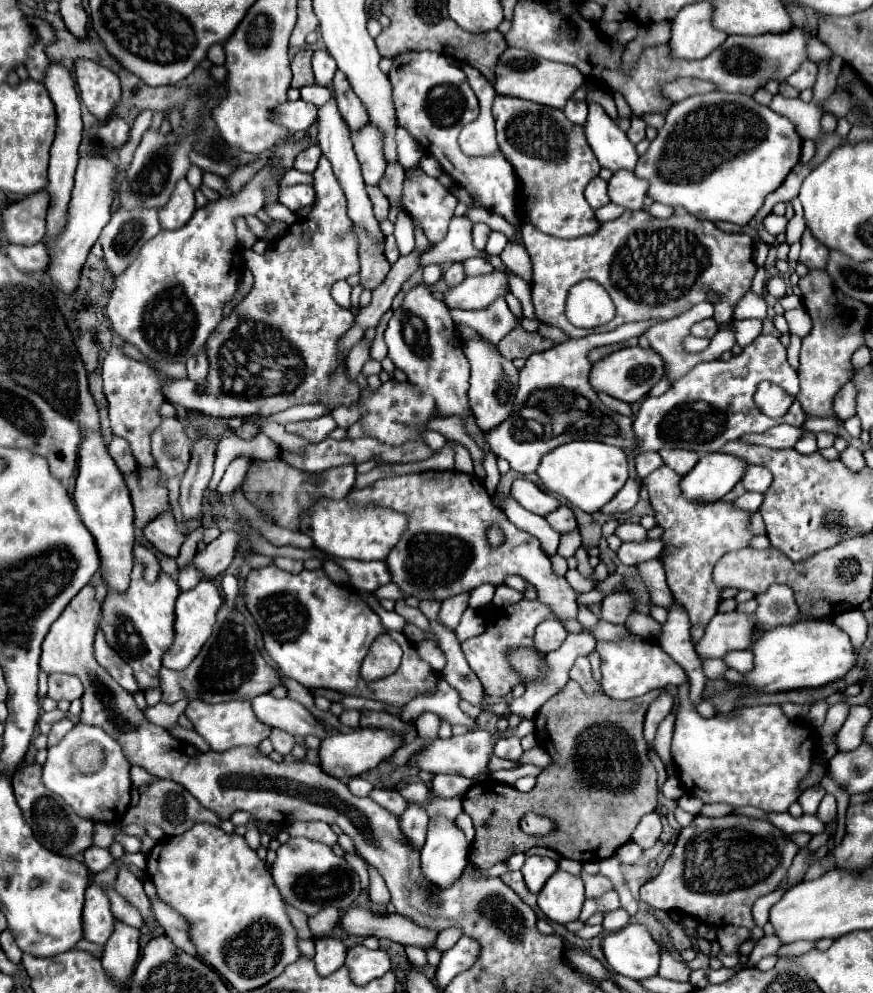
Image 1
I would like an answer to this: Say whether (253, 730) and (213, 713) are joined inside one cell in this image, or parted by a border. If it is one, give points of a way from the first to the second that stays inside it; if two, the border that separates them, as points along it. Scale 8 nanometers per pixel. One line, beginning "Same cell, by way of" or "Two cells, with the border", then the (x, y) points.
Same cell, by way of (247, 722), (223, 724)

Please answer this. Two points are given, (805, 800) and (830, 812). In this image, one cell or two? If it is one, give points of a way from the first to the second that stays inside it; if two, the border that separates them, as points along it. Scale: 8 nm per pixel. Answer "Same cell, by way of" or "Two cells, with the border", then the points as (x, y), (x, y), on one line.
Two cells, with the border (818, 814), (820, 802), (822, 801), (822, 798), (827, 794)

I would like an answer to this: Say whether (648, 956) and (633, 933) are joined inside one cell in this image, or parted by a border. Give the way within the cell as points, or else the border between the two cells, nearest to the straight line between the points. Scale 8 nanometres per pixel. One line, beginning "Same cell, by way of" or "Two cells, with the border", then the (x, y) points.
Same cell, by way of (637, 948)

